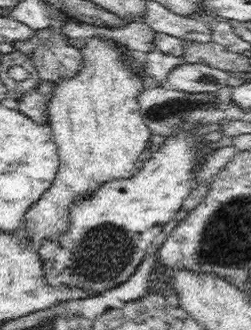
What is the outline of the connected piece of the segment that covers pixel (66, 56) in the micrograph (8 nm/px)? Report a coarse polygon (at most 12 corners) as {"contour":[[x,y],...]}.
{"contour":[[59,26],[36,30],[32,59],[41,80],[78,76],[82,51]]}

